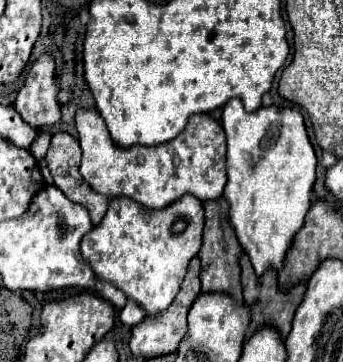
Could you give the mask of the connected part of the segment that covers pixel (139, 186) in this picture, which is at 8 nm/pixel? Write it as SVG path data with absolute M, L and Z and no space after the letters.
M94 109L76 113L76 129L82 147L80 175L96 193L106 195L108 199L130 197L148 209L164 209L184 195L192 195L200 201L214 201L224 191L226 135L220 123L210 115L194 117L194 121L186 125L182 137L154 149L140 145L134 149L118 149L110 139L104 119Z

